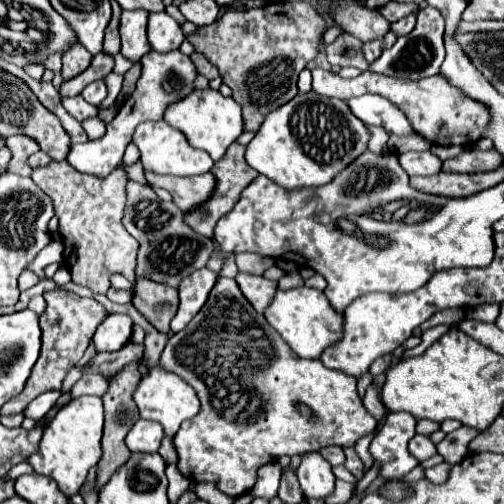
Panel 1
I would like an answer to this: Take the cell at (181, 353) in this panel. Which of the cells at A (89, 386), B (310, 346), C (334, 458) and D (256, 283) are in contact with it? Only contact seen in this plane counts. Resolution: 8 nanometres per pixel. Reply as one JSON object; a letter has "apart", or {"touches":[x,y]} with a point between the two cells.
{"A":"apart","B":{"touches":[286,341]},"C":{"touches":[330,445]},"D":{"touches":[247,298]}}

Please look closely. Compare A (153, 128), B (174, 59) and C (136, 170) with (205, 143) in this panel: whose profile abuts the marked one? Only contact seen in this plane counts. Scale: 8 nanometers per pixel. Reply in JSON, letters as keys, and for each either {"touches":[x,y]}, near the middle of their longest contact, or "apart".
{"A":{"touches":[187,140]},"B":{"touches":[177,101]},"C":"apart"}

